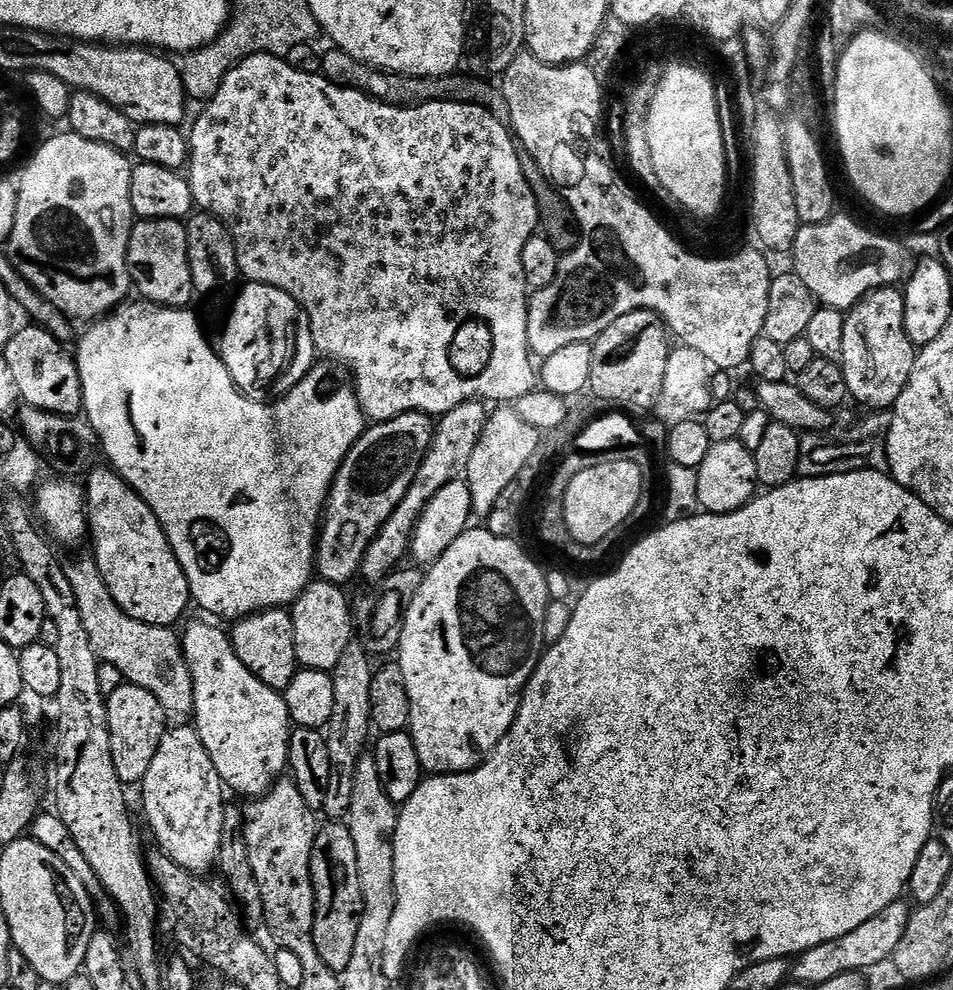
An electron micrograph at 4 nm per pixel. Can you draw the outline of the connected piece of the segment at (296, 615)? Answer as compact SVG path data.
M317 579L305 588L304 593L296 599L291 609L294 622L294 642L296 643L296 663L300 668L313 668L323 672L332 672L342 660L342 656L350 651L348 644L352 640L352 608L348 605L348 596L341 585L330 580Z

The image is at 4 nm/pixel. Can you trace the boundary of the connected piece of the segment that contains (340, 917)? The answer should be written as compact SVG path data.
M328 822L316 833L314 850L312 851L312 885L316 891L316 921L311 926L312 941L316 953L320 956L320 963L332 969L337 974L342 974L346 966L350 966L350 957L354 955L354 941L358 939L358 926L360 913L364 911L364 895L358 878L358 862L354 850L354 838L347 823Z

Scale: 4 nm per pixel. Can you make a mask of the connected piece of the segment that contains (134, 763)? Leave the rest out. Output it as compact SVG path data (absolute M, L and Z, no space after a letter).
M124 682L120 687L107 693L108 729L112 735L112 753L116 769L125 781L143 781L150 762L154 762L154 754L162 742L166 731L166 713L162 702L137 684Z

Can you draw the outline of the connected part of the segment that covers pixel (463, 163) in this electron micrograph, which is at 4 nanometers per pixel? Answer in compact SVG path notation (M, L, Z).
M260 52L257 56L248 56L245 60L240 61L236 67L228 71L226 78L222 82L222 86L212 95L212 99L207 101L205 108L208 109L197 118L196 125L193 126L192 132L190 131L190 167L187 169L186 179L193 193L200 194L200 191L208 192L208 196L212 199L214 207L229 208L226 220L230 225L231 235L236 238L241 236L242 239L248 240L244 244L244 248L242 244L242 256L244 252L246 259L260 260L256 264L256 272L260 275L257 277L261 281L267 284L275 284L281 288L287 288L289 292L302 298L304 310L312 321L313 333L319 336L319 347L321 349L336 348L337 357L335 356L335 359L343 362L350 369L351 375L354 377L356 397L360 399L365 417L369 421L379 422L389 420L407 412L443 414L448 409L461 404L462 401L473 400L475 398L483 398L485 401L519 402L531 396L538 388L538 368L534 363L532 350L528 347L528 310L530 307L530 301L528 301L528 282L530 283L530 272L526 267L525 248L528 240L537 235L539 228L536 227L541 227L542 213L539 204L536 202L536 196L530 190L530 182L526 182L526 173L522 170L518 144L514 139L513 133L510 131L509 125L503 120L504 125L490 109L483 108L483 103L480 102L443 99L416 102L411 106L401 106L399 103L377 98L367 91L364 91L364 93L359 92L356 88L347 88L344 84L336 85L334 81L327 80L326 77L319 76L316 72L303 72L302 69L295 68L292 64L287 64L284 59L283 55L266 52Z

